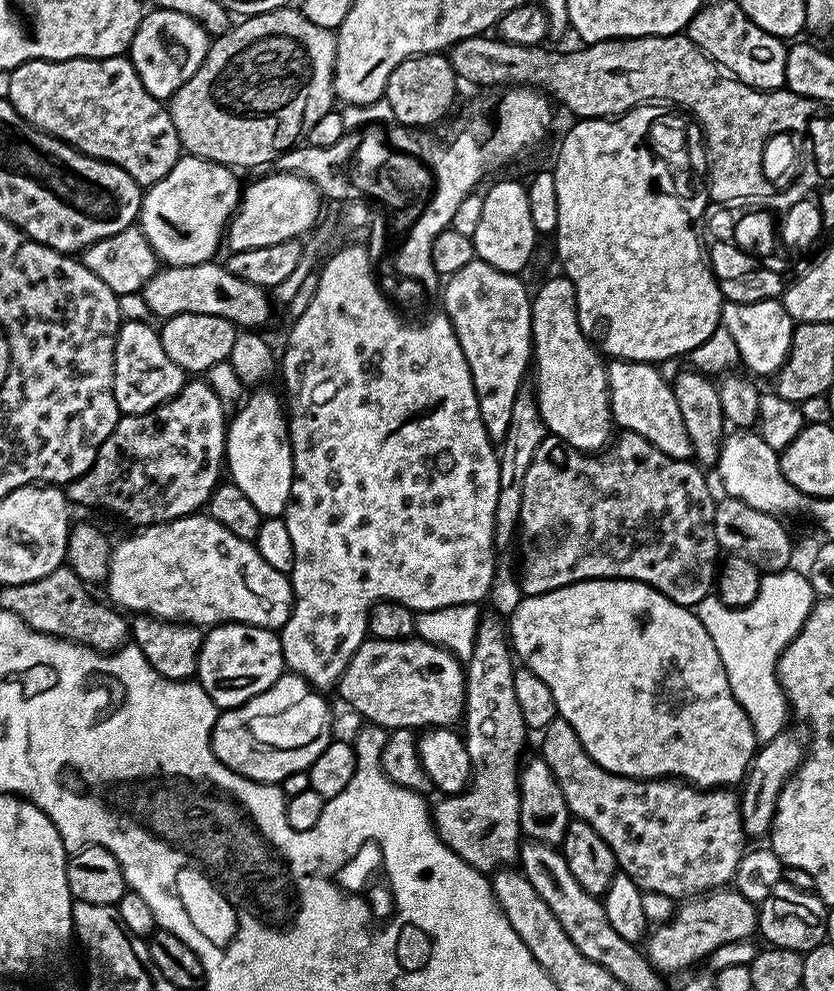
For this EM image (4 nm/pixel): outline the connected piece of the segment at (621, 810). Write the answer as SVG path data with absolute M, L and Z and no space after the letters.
M559 714L542 729L539 759L554 770L554 778L566 798L569 813L582 822L590 822L602 842L614 850L616 867L625 872L639 886L641 892L666 894L674 902L685 898L703 896L733 883L739 862L746 853L744 819L740 813L740 797L728 788L697 788L683 780L661 778L659 780L634 780L619 776L594 762L582 746L574 726Z

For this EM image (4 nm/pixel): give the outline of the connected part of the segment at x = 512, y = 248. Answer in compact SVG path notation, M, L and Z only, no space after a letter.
M500 180L489 192L485 191L483 197L482 218L478 222L478 230L474 230L472 235L472 245L476 247L477 257L503 272L523 273L538 239L534 222L530 222L527 187L516 180Z

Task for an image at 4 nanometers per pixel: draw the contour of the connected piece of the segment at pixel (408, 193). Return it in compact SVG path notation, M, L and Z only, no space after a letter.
M366 128L348 167L350 180L356 190L366 198L374 198L392 208L412 206L417 201L425 203L435 187L431 169L421 159L419 161L410 155L410 152L401 151L396 152L386 146L386 134L382 129Z

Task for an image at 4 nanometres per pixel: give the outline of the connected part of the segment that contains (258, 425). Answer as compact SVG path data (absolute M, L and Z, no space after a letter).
M260 386L256 392L247 397L246 403L239 409L236 417L229 419L226 424L226 439L224 441L224 455L226 457L226 472L230 475L231 483L236 484L239 490L250 500L251 505L264 518L283 517L284 507L288 505L290 490L292 489L292 475L294 462L292 461L292 443L288 437L288 417L285 405L271 392L270 389Z

